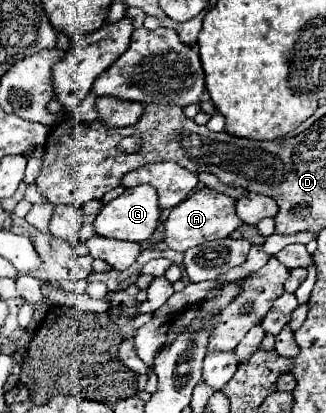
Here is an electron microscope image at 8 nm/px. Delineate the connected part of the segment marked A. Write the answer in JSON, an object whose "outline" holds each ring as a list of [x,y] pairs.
{"outline":[[[203,187],[201,191],[195,191],[189,199],[179,203],[171,209],[167,221],[165,221],[165,241],[173,251],[187,251],[191,247],[203,245],[213,239],[229,237],[235,229],[239,229],[243,221],[235,215],[235,199],[217,193],[215,189]]]}

